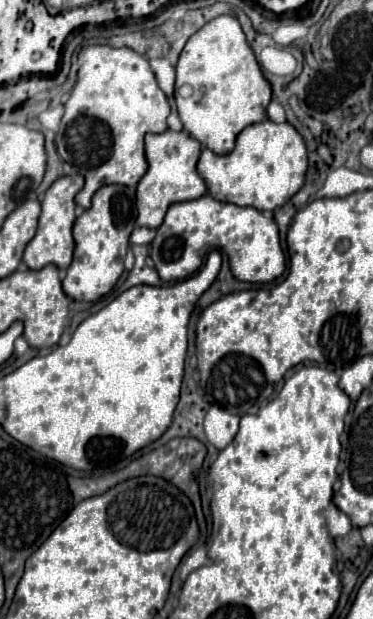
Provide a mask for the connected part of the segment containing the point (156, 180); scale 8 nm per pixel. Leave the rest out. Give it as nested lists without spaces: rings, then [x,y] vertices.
[[[164,131],[158,135],[146,135],[146,159],[148,171],[140,179],[136,189],[136,207],[138,219],[136,225],[158,229],[164,221],[164,215],[172,203],[192,201],[206,193],[206,183],[196,171],[196,163],[200,157],[200,143],[190,137],[186,131]]]

